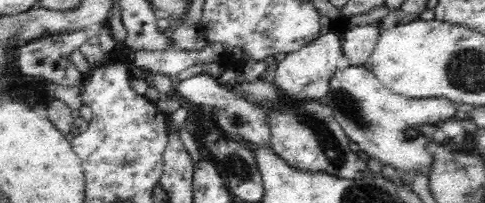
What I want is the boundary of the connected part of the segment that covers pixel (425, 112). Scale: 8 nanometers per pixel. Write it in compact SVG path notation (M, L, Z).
M348 66L343 70L336 69L329 79L328 93L324 99L325 103L331 106L334 118L340 123L344 132L359 145L361 151L365 151L368 157L377 159L381 165L391 165L401 172L419 172L425 176L430 175L432 154L427 151L427 139L422 133L411 133L413 125L439 125L450 119L455 119L458 106L444 98L421 99L401 96L393 93L385 87L378 77L364 66Z

